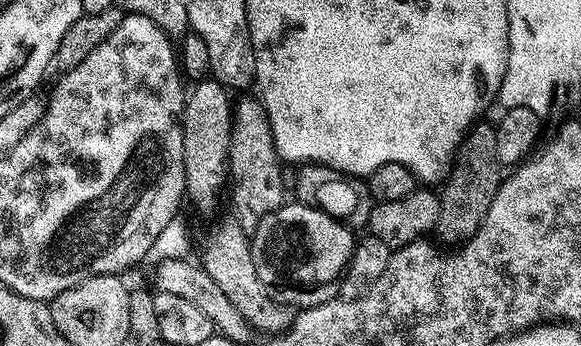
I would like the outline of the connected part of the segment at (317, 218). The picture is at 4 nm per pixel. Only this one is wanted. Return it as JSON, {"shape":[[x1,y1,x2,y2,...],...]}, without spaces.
{"shape":[[299,201,285,202,277,211,271,211,251,232,258,281,268,290,270,297,287,303,293,309,313,307,335,299,338,295,336,282,348,268,358,242,357,236,352,235,355,235,353,228,347,222,335,219,318,207]]}

